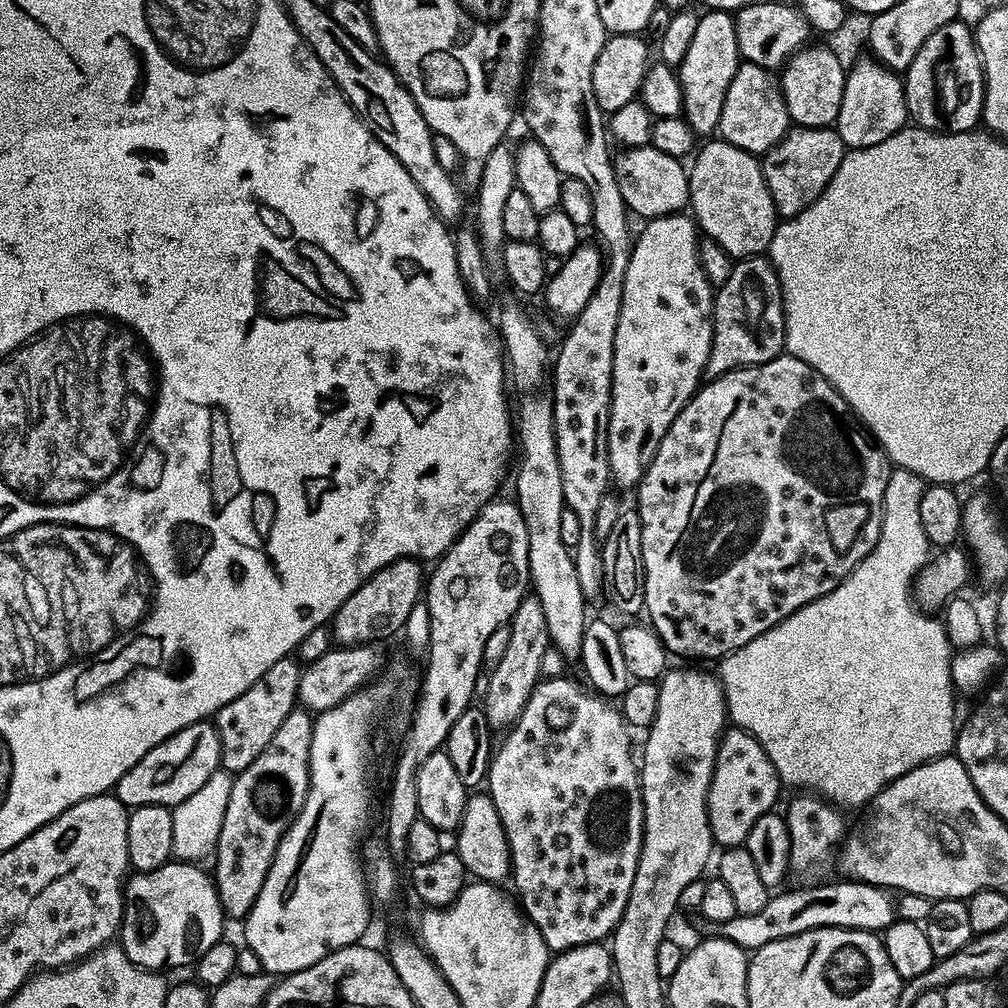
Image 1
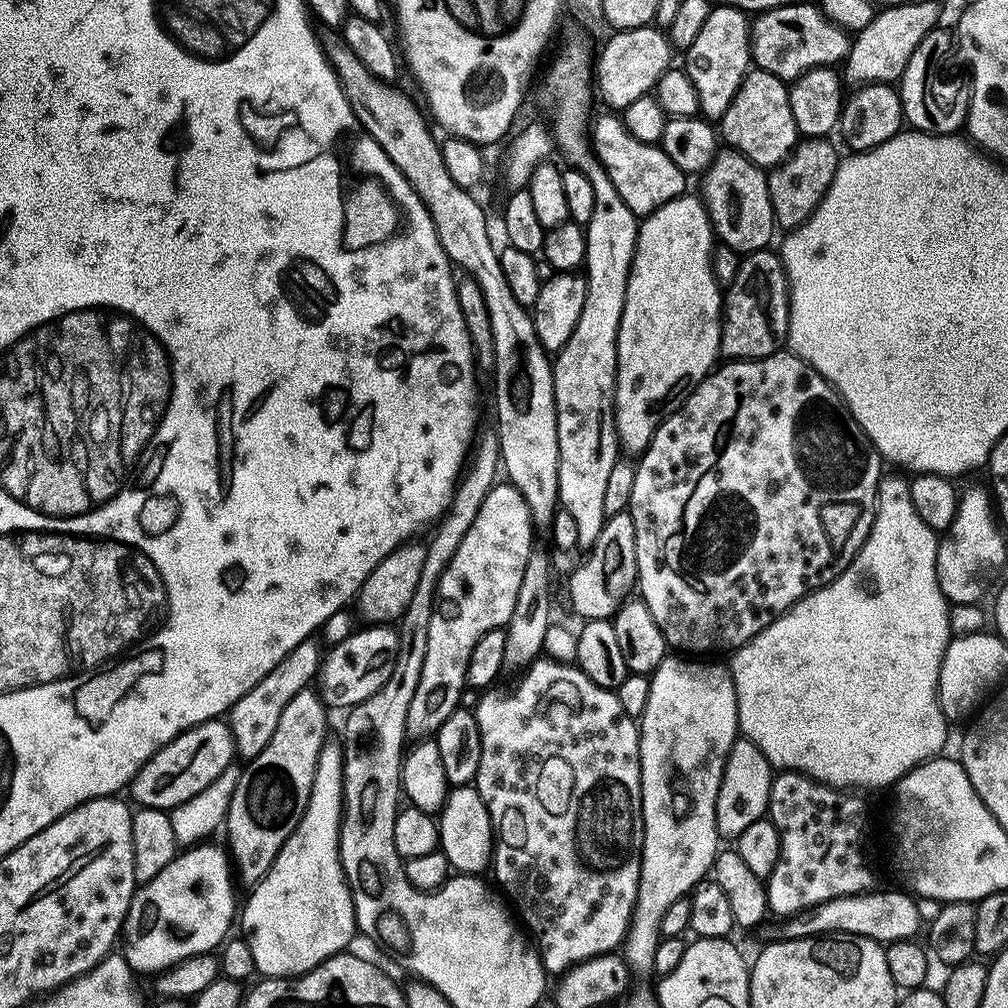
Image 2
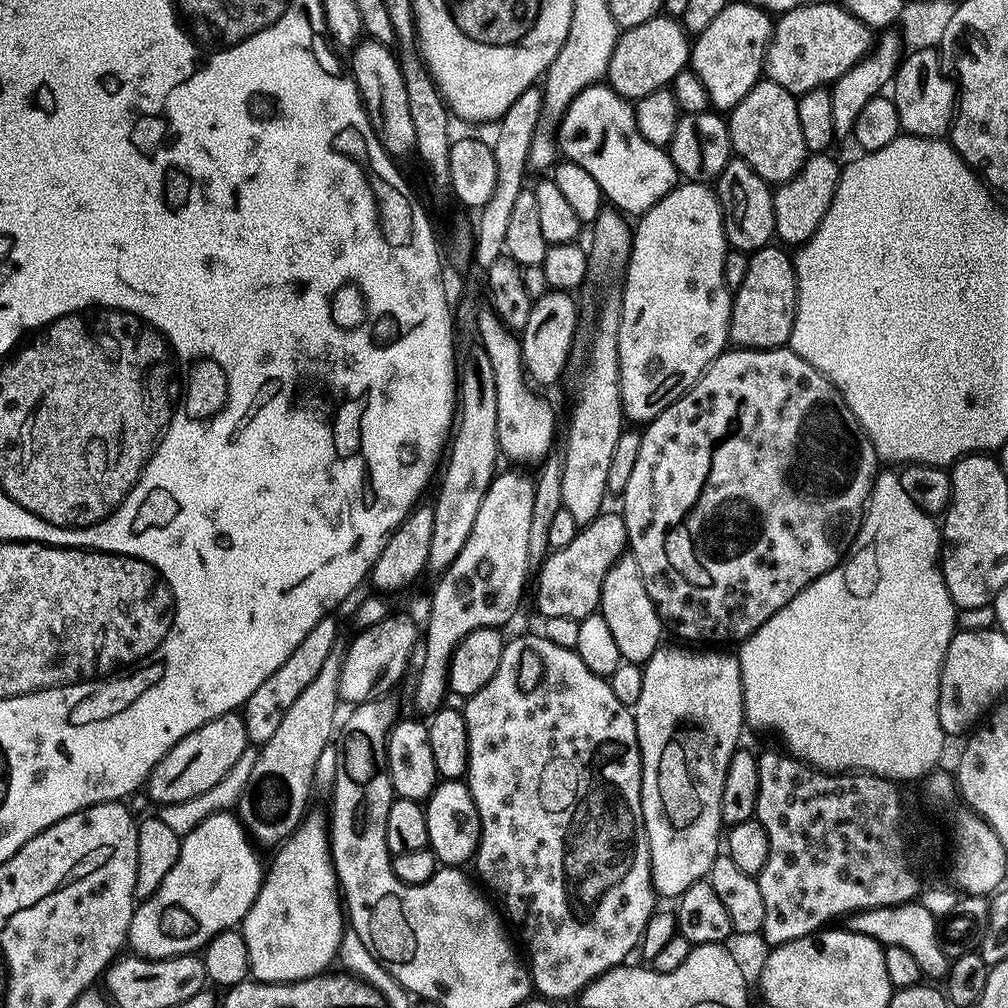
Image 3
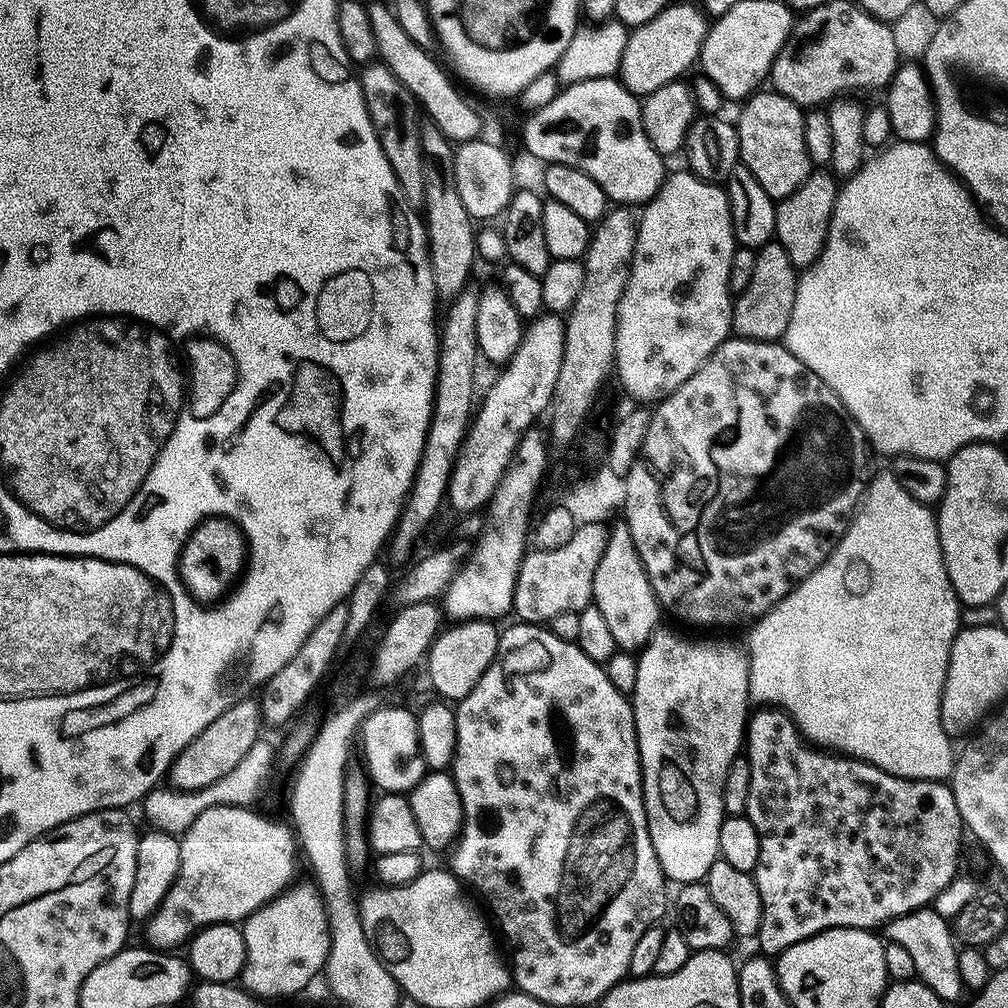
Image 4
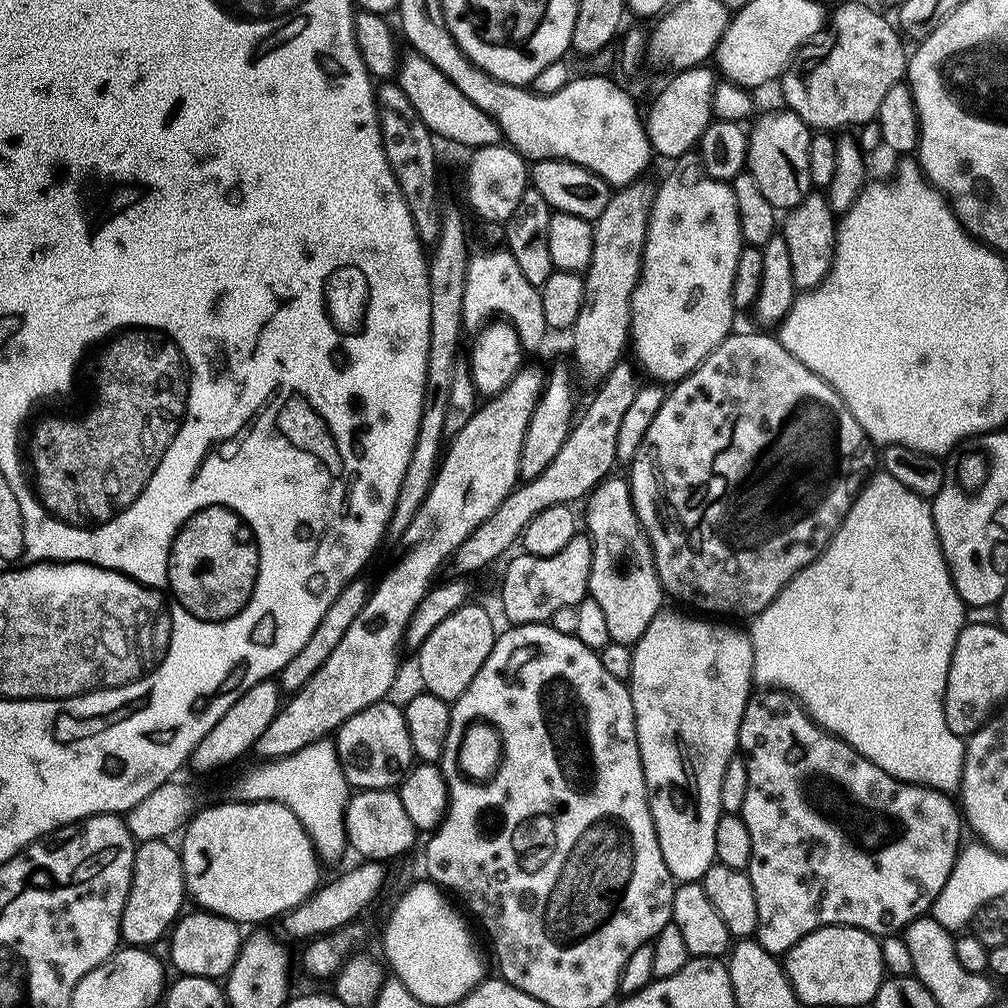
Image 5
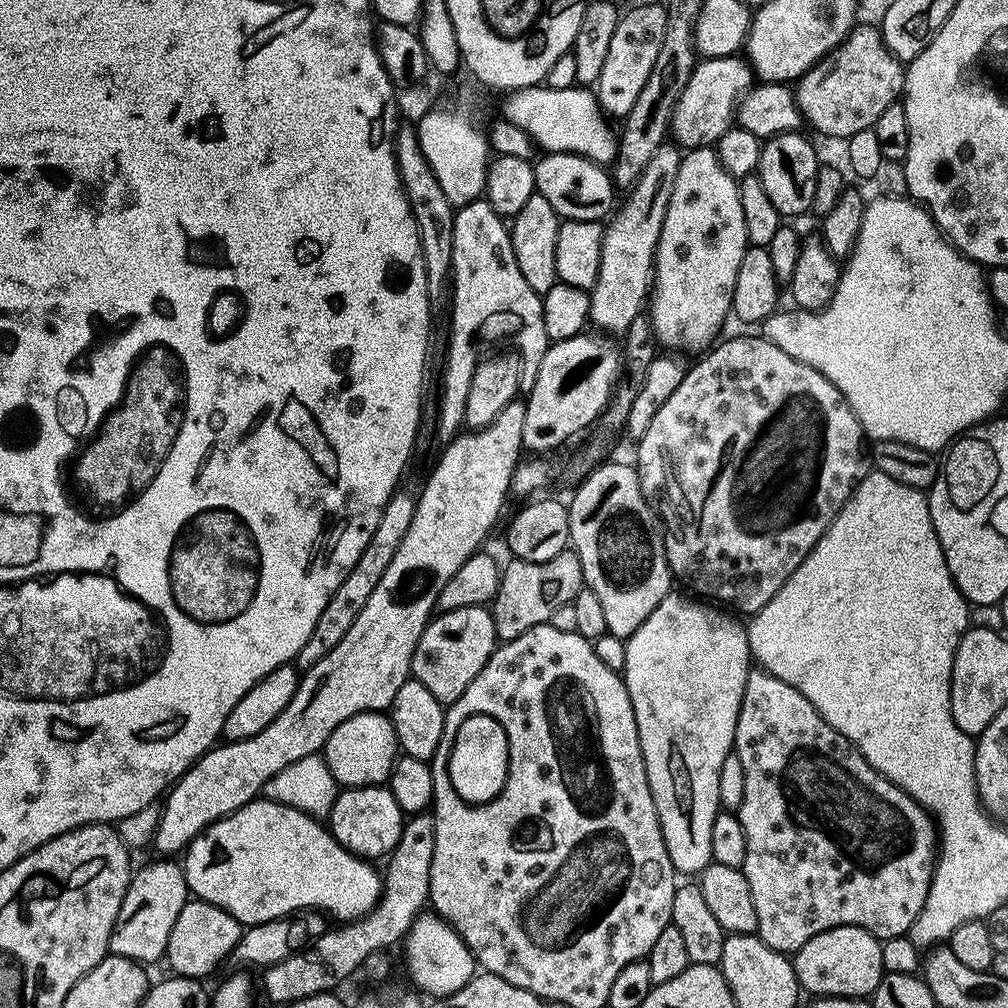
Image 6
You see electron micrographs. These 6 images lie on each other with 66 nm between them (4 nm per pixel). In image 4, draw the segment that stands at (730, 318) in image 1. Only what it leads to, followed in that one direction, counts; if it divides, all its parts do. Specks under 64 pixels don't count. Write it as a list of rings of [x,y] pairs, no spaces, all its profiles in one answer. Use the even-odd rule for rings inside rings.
[[[770,243],[756,253],[757,266],[754,278],[745,292],[738,296],[732,310],[732,326],[735,335],[742,340],[757,340],[767,344],[783,341],[794,318],[794,302],[798,298],[800,276],[790,254],[778,243]]]

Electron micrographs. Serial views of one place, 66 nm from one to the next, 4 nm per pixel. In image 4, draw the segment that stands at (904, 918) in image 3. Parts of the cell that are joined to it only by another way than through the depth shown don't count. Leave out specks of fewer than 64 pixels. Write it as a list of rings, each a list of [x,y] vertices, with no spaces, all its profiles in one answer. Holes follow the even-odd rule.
[[[928,907],[922,909],[921,912],[920,909],[914,910],[906,914],[906,918],[898,918],[890,922],[886,925],[887,932],[887,943],[897,944],[898,947],[904,948],[913,970],[917,972],[915,975],[918,980],[929,987],[938,998],[944,1000],[946,1005],[953,1006],[966,996],[962,976],[958,974],[958,958],[961,949],[958,947],[956,937],[952,934],[949,921],[942,919],[935,910]]]

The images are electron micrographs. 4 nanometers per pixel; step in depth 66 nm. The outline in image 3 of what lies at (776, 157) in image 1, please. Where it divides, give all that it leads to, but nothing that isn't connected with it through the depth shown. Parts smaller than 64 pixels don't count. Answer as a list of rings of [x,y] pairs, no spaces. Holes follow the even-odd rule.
[[[812,154],[804,163],[804,169],[793,178],[789,184],[779,185],[775,189],[772,201],[774,202],[774,218],[776,219],[776,235],[779,243],[784,246],[796,244],[803,246],[818,234],[818,226],[830,214],[830,206],[838,194],[840,185],[841,165],[836,165],[828,154]]]

